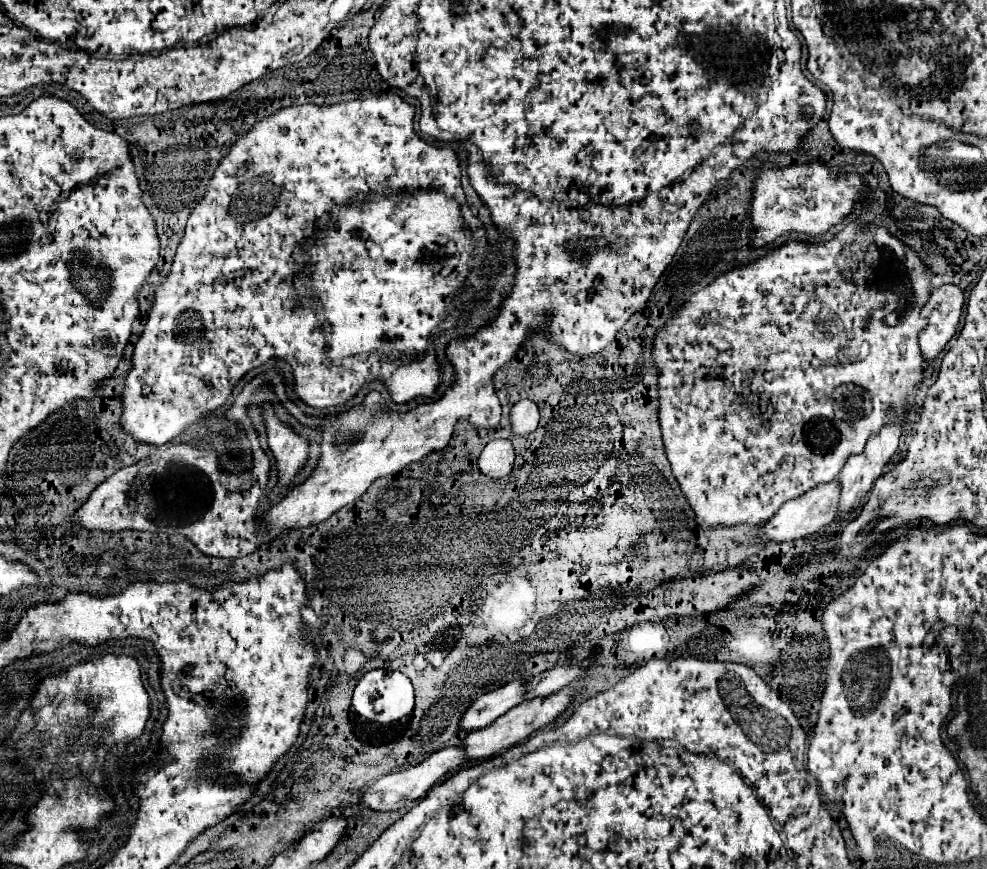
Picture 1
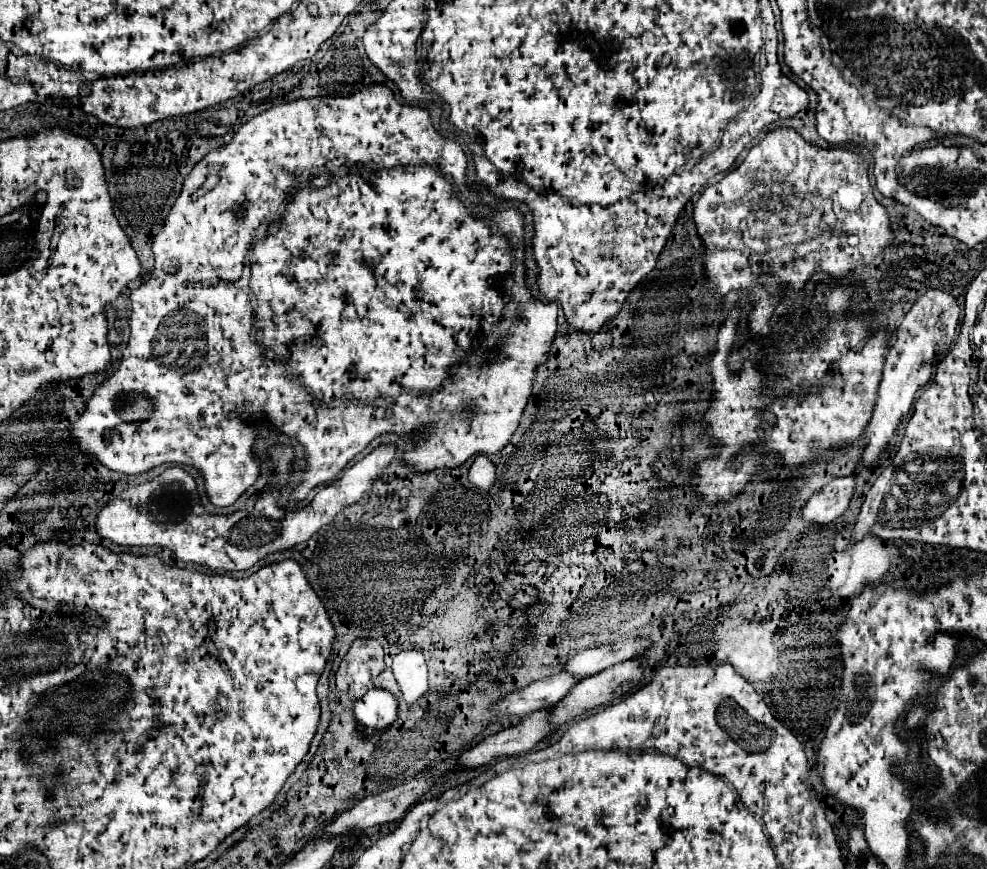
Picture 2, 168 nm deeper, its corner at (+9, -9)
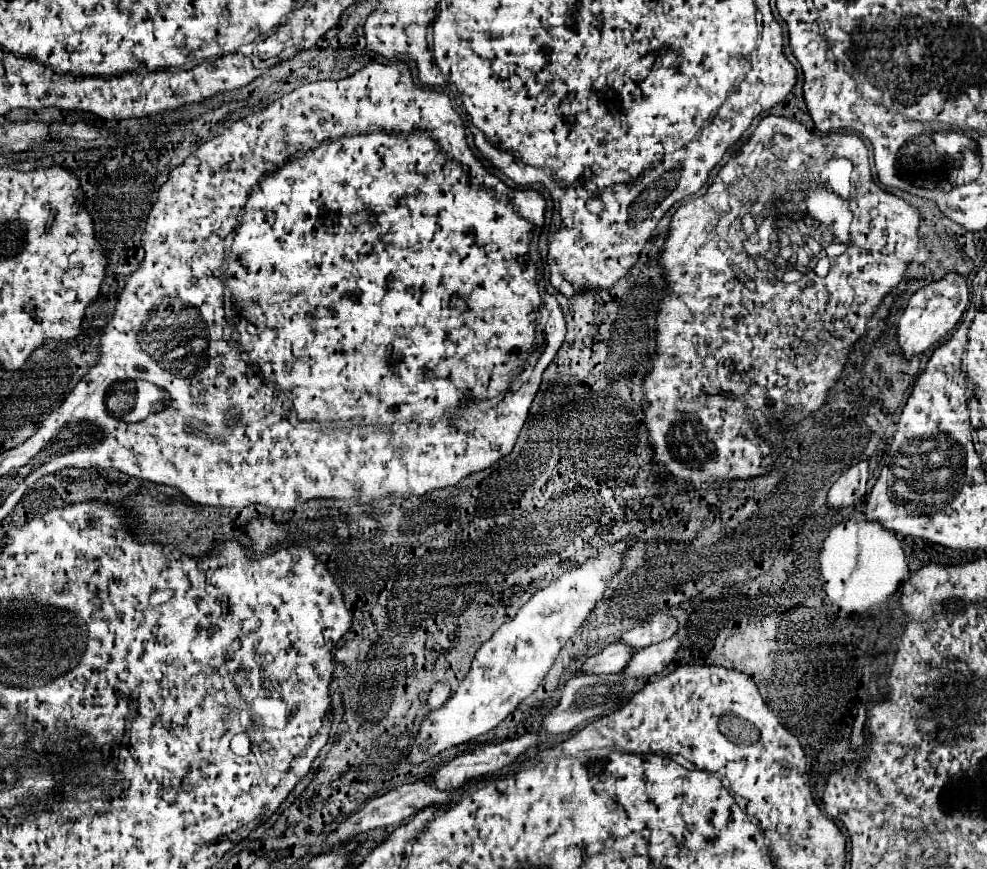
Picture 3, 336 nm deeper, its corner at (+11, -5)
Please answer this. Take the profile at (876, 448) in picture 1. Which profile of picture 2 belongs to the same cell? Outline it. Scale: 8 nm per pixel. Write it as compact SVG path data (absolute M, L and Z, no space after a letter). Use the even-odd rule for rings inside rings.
M929 289L925 295L921 295L911 311L903 317L901 325L897 327L897 341L887 353L887 363L883 367L883 381L879 385L879 399L873 411L873 417L867 425L867 447L863 449L863 455L859 459L861 467L871 467L883 449L889 445L891 437L895 435L899 423L903 417L907 417L915 395L919 389L923 389L933 375L933 365L937 359L943 359L945 353L951 349L951 343L955 339L955 329L959 321L961 309L953 295Z

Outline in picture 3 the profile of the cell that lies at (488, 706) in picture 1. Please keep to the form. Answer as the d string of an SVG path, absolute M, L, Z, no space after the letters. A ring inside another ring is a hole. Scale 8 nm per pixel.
M613 643L605 647L599 655L591 657L583 665L583 673L619 673L629 665L635 649L629 645Z

